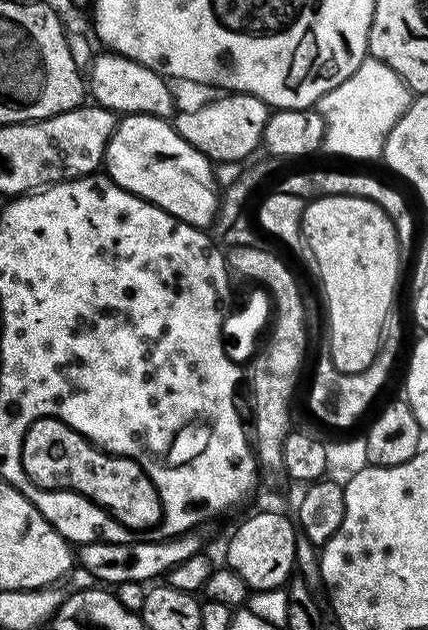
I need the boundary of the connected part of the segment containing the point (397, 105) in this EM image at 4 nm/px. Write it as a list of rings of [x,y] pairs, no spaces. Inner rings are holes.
[[[370,58],[363,60],[341,86],[319,99],[317,110],[325,122],[322,151],[331,156],[348,156],[351,160],[378,161],[388,134],[412,99],[411,89],[388,64]]]

